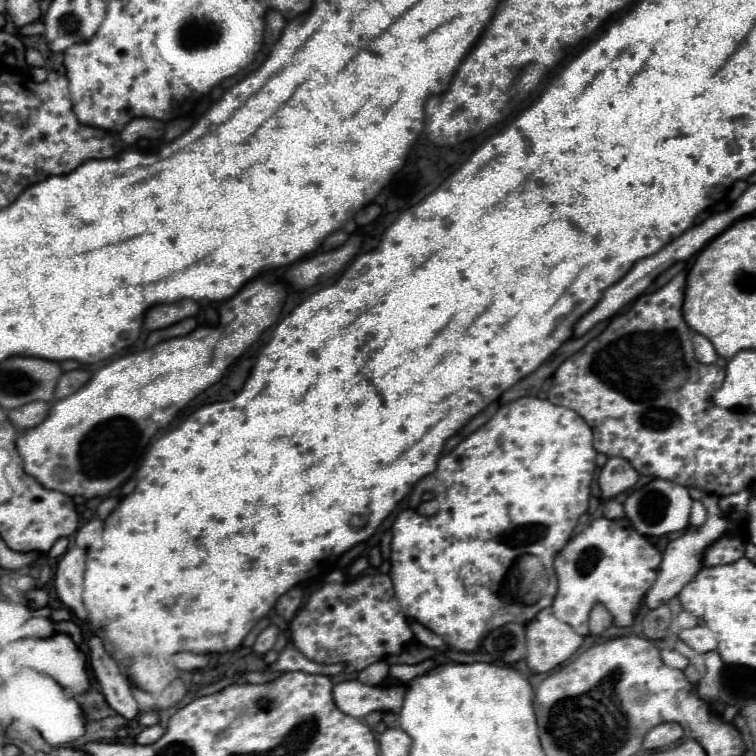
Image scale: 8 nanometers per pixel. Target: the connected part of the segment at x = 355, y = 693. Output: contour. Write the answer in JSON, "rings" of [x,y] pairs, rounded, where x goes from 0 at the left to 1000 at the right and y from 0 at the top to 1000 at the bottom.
{"rings":[[[474,898],[452,901],[442,906],[442,930],[452,943],[474,951],[492,940],[526,943],[532,938],[529,906],[481,906]]]}

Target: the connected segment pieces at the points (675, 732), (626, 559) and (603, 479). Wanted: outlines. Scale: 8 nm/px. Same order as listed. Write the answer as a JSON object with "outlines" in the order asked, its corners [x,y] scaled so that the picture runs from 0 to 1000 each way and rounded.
{"outlines":[[[[876,956],[868,959],[865,964],[860,964],[852,975],[852,991],[870,991],[870,988],[881,988],[897,978],[902,978],[905,964],[897,956]]],[[[794,684],[754,713],[735,734],[738,787],[733,790],[730,811],[741,821],[749,821],[762,837],[778,840],[778,813],[788,798],[796,798],[807,808],[815,829],[833,829],[841,821],[852,787],[868,769],[873,742],[876,731],[828,687]]],[[[807,604],[794,623],[791,642],[799,660],[812,660],[817,652],[833,647],[844,636],[847,626],[823,604]]]]}

